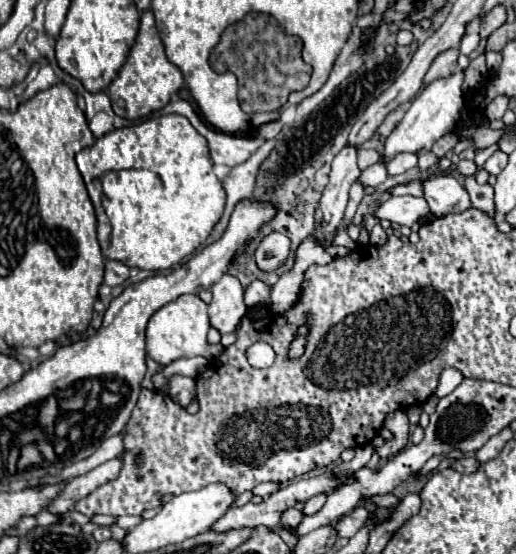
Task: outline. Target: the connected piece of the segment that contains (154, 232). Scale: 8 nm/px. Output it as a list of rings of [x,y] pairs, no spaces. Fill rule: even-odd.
[[[161,115],[137,125],[115,129],[77,153],[77,167],[85,179],[95,207],[97,239],[105,259],[117,259],[127,267],[167,271],[191,255],[211,235],[223,215],[225,193],[213,173],[207,141],[191,129],[183,115]]]

